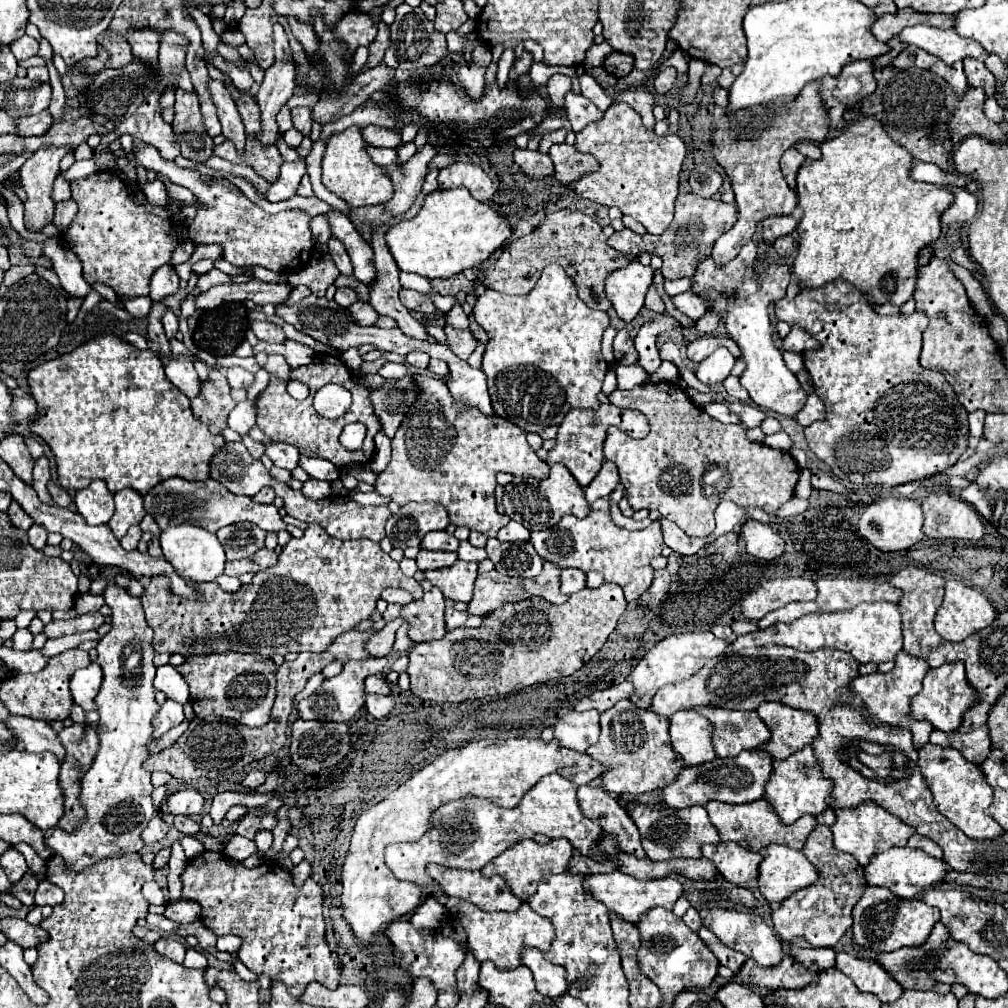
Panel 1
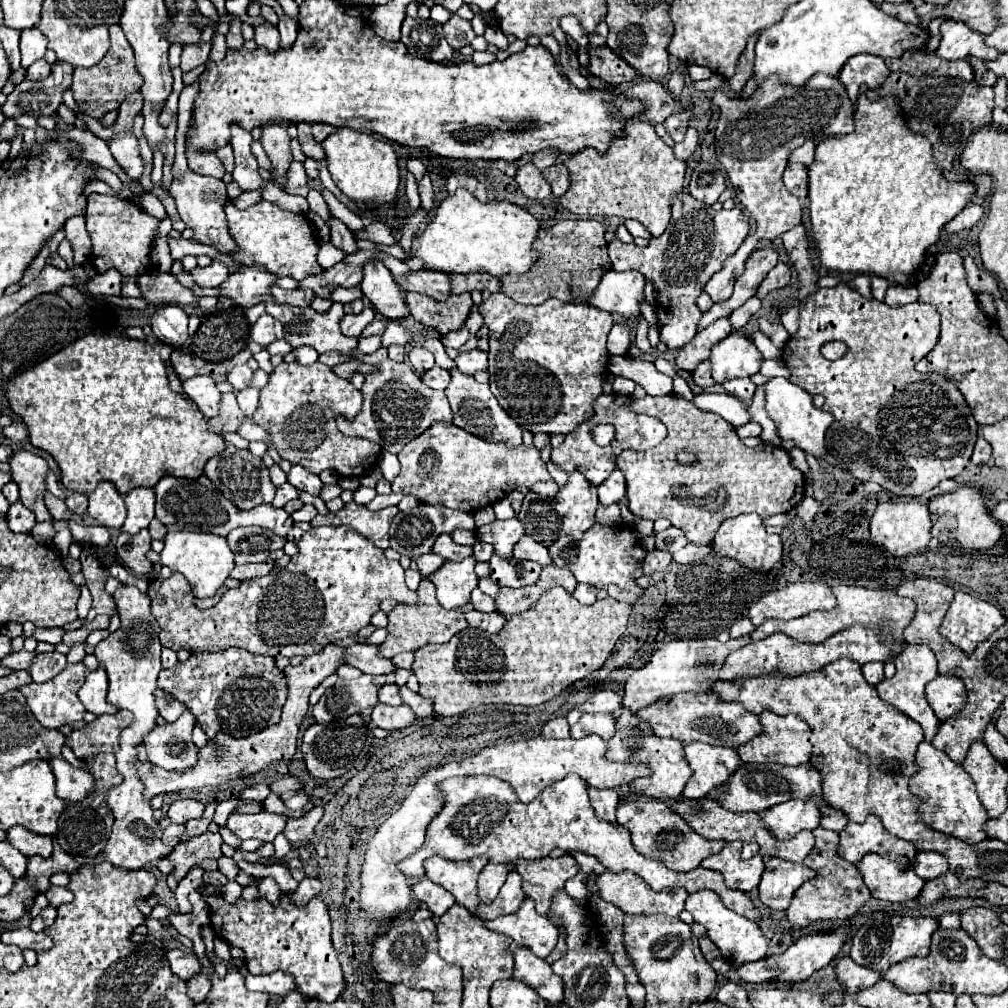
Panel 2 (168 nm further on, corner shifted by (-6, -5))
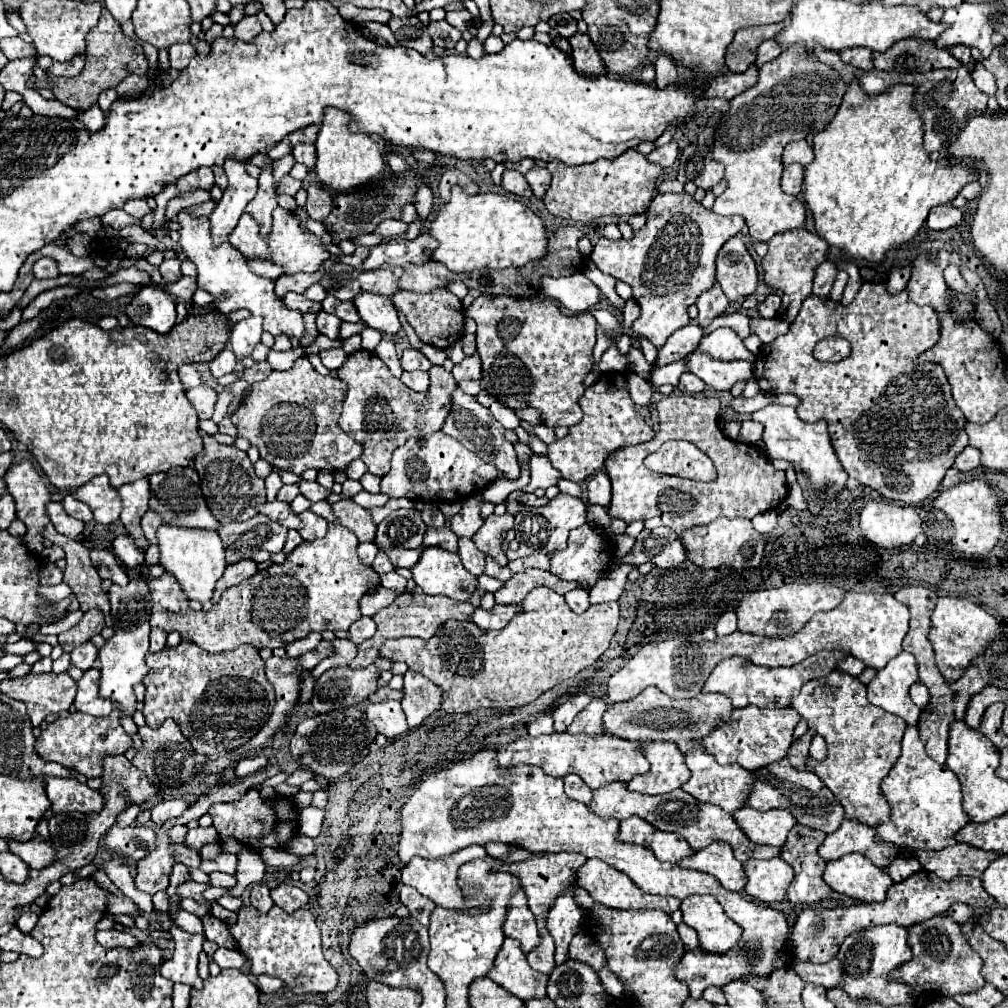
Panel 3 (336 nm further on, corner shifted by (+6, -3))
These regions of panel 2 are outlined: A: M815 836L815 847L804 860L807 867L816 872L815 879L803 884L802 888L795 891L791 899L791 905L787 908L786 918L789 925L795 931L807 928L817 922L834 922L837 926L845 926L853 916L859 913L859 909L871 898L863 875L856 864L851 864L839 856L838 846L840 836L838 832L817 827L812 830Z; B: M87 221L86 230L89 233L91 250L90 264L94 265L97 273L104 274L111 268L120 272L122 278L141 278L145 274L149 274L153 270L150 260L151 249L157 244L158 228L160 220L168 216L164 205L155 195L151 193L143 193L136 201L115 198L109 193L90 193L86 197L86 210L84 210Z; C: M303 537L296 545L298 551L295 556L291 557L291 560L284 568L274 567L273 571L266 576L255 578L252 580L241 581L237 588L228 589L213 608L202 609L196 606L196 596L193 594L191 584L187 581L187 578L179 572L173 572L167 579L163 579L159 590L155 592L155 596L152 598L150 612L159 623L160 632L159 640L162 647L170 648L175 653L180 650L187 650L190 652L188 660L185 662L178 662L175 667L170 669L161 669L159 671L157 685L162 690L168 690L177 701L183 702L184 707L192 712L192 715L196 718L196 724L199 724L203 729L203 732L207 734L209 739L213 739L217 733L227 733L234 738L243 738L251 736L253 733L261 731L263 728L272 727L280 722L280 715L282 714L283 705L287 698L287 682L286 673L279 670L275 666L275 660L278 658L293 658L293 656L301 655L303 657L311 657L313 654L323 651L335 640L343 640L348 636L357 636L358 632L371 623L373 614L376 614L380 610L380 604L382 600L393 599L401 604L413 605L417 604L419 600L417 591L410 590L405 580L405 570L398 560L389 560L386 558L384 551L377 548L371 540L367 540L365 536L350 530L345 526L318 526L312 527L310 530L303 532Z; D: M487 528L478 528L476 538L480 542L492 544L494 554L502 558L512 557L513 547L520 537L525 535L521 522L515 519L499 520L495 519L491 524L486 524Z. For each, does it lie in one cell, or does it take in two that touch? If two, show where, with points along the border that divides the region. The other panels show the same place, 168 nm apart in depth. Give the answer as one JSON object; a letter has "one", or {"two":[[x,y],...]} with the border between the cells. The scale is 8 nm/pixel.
{"A":"one","B":{"two":[[133,202],[146,211],[159,220]]},"C":{"two":[[191,653],[218,651],[236,646],[275,659]]},"D":"one"}

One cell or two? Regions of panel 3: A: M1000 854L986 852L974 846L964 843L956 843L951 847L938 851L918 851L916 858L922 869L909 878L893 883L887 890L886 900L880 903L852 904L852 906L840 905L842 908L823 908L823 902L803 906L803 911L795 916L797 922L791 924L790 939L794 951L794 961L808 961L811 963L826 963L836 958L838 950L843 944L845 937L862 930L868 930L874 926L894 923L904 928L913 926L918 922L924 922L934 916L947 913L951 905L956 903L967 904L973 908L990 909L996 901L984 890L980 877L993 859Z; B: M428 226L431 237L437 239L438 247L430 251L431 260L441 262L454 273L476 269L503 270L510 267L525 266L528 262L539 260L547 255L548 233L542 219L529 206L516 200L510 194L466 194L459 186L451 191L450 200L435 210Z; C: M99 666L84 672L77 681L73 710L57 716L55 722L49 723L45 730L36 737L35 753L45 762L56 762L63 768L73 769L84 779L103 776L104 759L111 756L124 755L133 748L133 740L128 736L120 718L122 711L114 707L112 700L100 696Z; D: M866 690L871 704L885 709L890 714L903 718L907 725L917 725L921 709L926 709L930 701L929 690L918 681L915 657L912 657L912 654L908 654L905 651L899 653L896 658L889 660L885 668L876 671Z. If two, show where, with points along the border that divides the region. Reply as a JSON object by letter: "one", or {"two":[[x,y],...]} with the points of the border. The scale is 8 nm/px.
{"A":{"two":[[922,869],[931,871],[938,877],[946,880],[961,874],[979,878]]},"B":"one","C":{"two":[[114,709],[104,716],[90,715],[82,711],[73,710]]},"D":{"two":[[918,681],[915,681],[908,688],[908,696],[920,709]]}}

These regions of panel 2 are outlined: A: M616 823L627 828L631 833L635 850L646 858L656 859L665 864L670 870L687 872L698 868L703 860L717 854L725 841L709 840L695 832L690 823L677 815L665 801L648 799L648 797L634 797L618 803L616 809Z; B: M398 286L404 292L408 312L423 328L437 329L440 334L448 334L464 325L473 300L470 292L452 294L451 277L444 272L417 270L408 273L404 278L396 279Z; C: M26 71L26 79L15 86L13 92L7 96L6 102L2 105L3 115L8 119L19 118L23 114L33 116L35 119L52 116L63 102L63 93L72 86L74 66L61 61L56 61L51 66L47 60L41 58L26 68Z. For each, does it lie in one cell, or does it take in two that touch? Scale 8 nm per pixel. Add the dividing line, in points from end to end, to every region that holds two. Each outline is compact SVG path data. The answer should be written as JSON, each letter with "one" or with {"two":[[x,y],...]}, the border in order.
{"A":"one","B":{"two":[[404,292],[406,290],[418,291],[430,295],[439,301],[443,301],[452,294]]},"C":{"two":[[51,66],[50,72],[45,77],[37,80],[25,79]]}}

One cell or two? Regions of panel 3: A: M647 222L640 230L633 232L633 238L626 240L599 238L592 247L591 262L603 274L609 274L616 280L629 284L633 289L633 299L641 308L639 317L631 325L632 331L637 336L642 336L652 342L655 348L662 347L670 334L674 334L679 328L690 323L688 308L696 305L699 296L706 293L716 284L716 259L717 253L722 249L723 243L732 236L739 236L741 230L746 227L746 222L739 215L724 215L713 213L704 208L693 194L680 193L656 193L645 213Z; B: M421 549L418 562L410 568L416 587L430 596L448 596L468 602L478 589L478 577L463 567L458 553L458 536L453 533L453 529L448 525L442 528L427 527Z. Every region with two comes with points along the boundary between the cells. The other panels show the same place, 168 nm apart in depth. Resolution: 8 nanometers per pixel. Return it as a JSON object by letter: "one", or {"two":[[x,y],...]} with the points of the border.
{"A":"one","B":{"two":[[422,547],[442,547],[457,553]]}}

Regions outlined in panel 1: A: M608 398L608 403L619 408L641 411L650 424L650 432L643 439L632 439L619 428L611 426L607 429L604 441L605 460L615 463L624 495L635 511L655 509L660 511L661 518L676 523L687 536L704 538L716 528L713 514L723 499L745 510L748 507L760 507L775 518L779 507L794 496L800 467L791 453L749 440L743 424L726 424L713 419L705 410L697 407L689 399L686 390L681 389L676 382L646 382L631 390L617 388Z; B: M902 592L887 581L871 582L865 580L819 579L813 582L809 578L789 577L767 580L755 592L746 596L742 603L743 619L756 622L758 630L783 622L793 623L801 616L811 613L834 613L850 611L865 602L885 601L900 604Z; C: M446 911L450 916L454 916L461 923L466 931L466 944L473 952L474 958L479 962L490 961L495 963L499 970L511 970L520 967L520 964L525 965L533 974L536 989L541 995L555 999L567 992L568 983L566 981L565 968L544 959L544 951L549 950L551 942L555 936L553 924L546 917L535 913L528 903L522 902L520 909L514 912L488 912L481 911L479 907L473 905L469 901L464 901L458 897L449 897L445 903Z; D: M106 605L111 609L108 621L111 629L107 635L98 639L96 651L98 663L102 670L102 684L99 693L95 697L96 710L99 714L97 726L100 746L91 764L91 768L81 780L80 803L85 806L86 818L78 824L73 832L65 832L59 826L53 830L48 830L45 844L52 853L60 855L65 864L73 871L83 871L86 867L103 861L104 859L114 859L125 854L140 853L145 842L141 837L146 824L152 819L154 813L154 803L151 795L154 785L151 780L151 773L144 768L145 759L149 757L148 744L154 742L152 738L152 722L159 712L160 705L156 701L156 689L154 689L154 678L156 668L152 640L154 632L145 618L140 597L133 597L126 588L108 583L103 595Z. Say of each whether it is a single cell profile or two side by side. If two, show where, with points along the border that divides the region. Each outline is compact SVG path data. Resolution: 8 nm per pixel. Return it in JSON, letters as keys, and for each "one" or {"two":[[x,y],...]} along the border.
{"A":"one","B":{"two":[[816,582],[817,596],[812,600],[790,602],[785,606],[769,611],[756,622]]},"C":{"two":[[543,952],[533,947],[525,948],[519,954],[520,963]]},"D":"one"}

